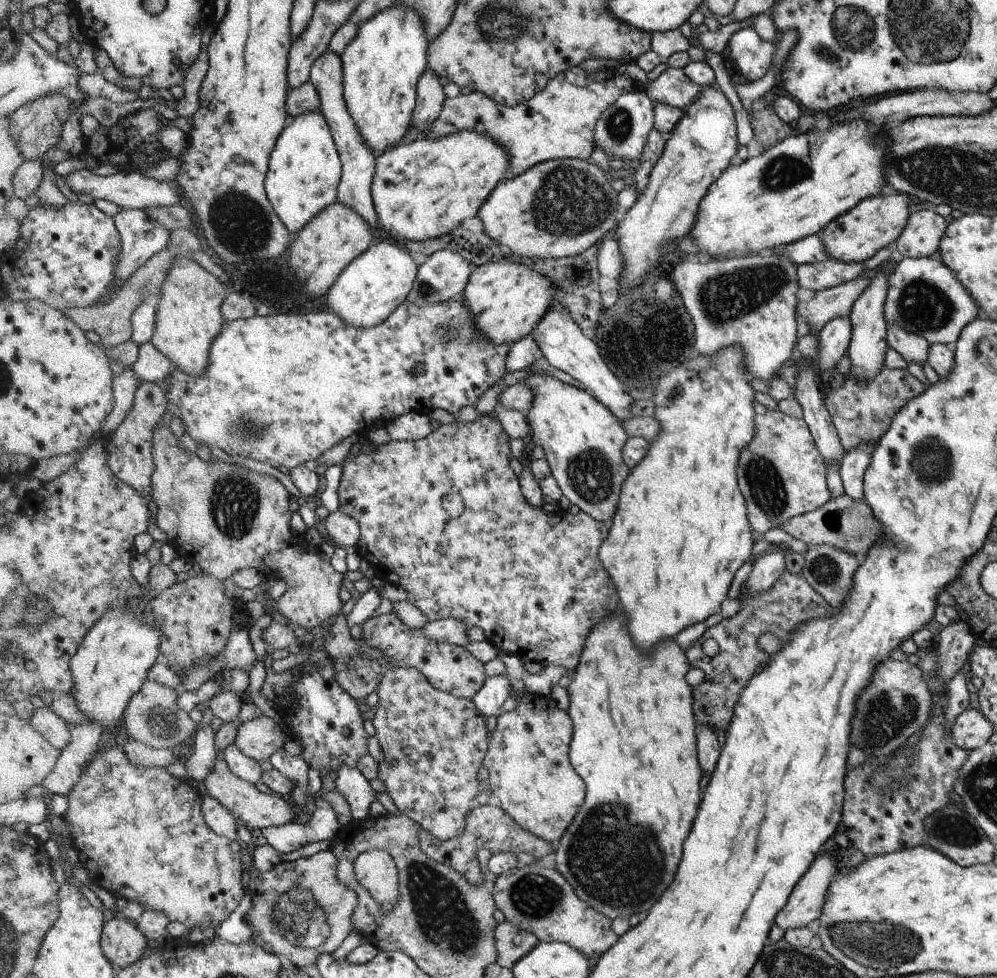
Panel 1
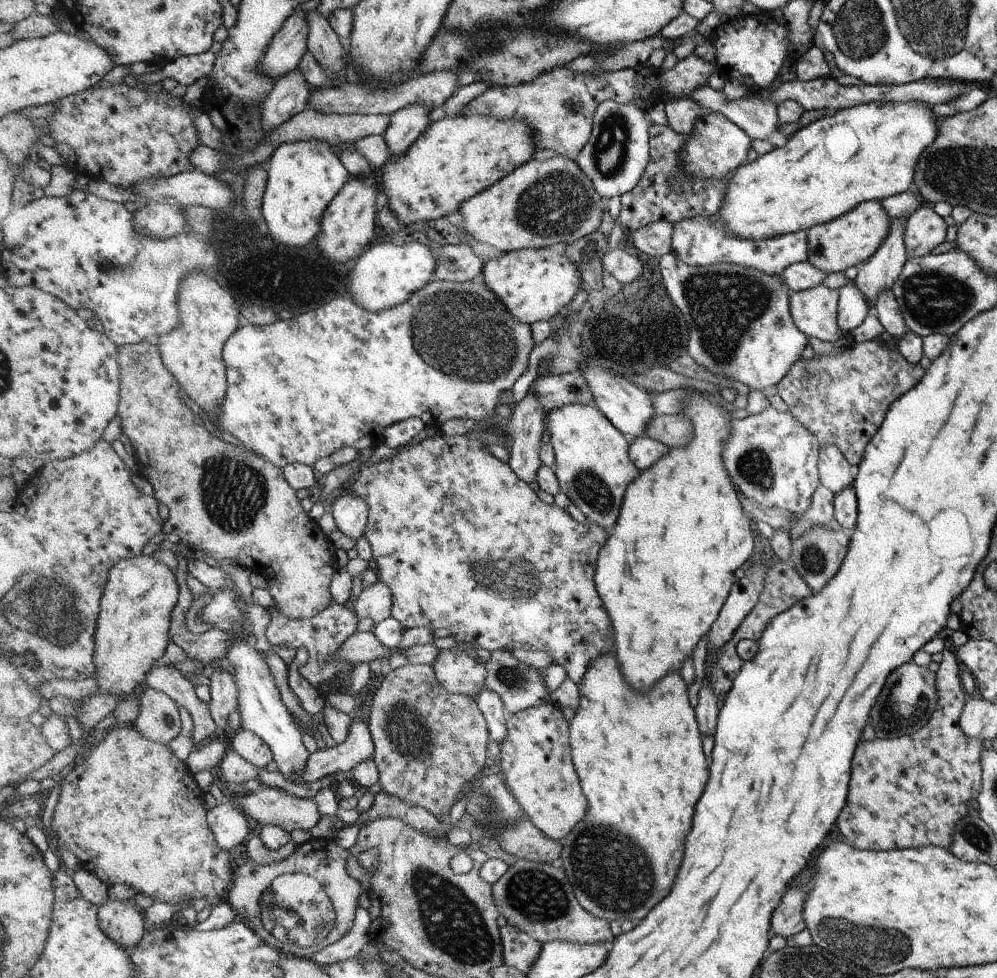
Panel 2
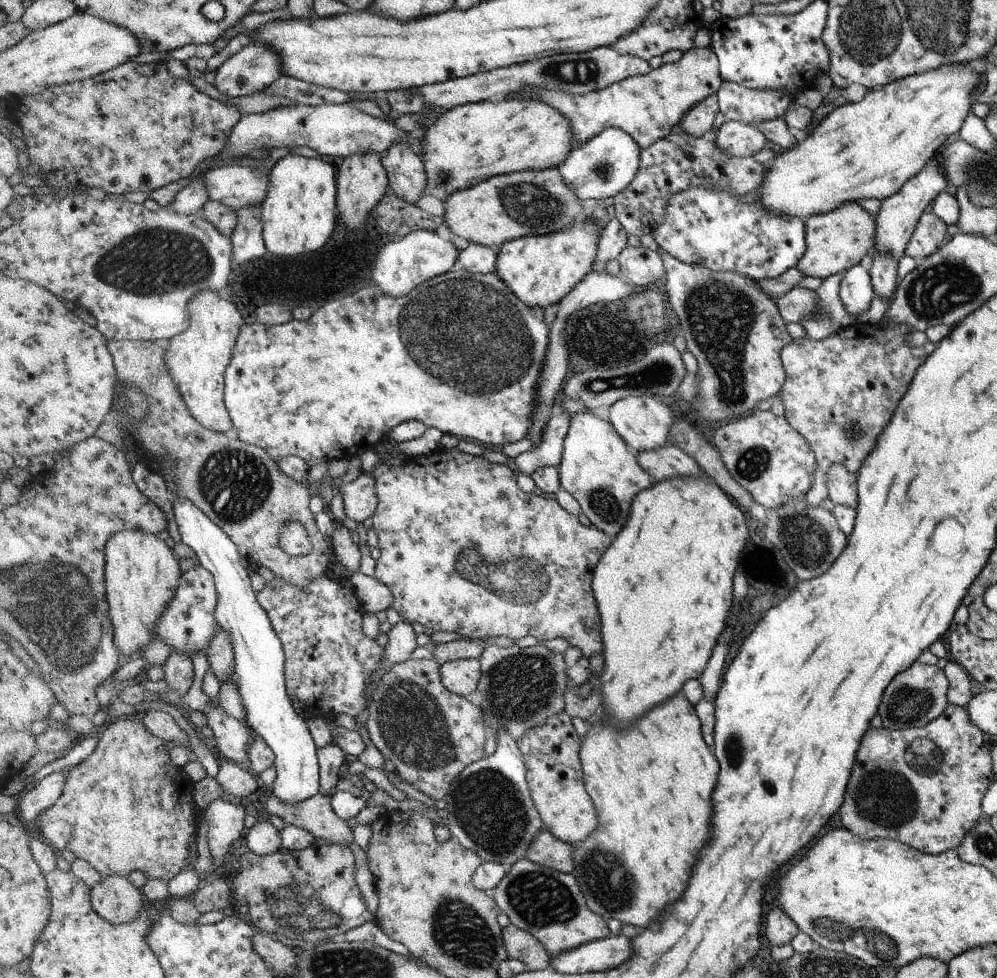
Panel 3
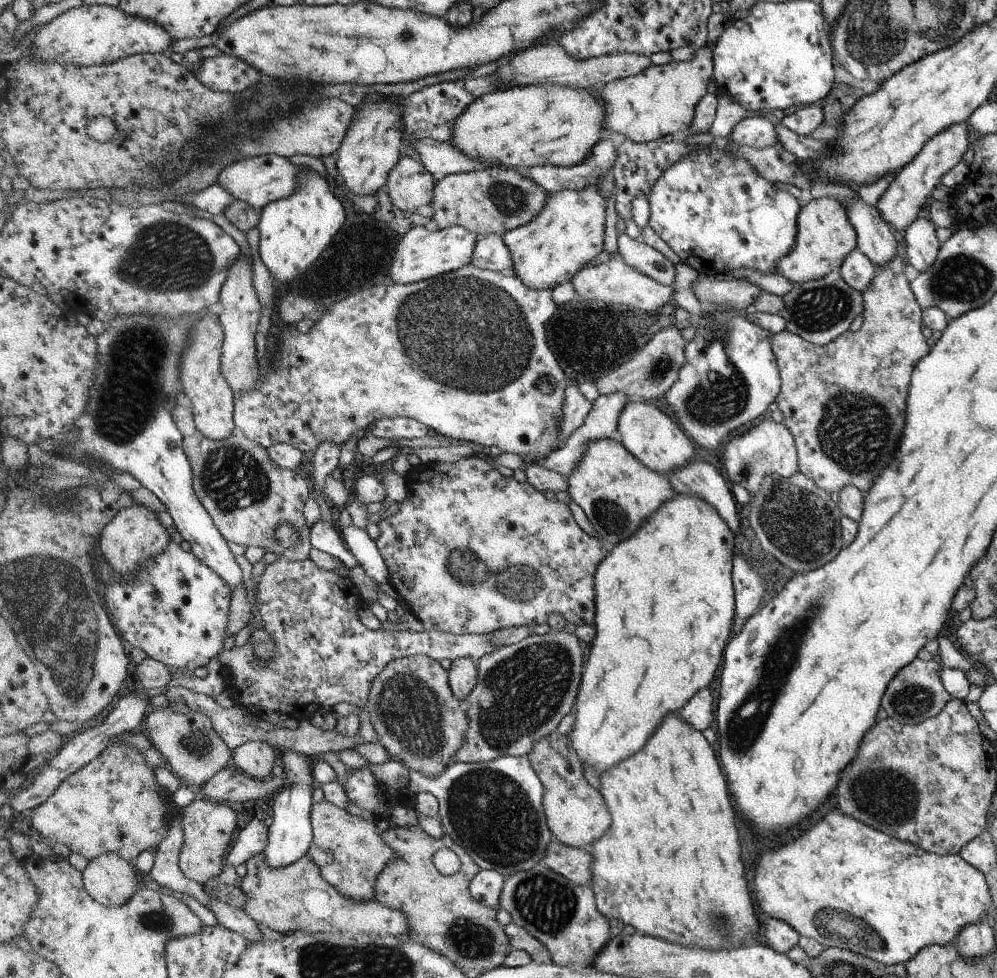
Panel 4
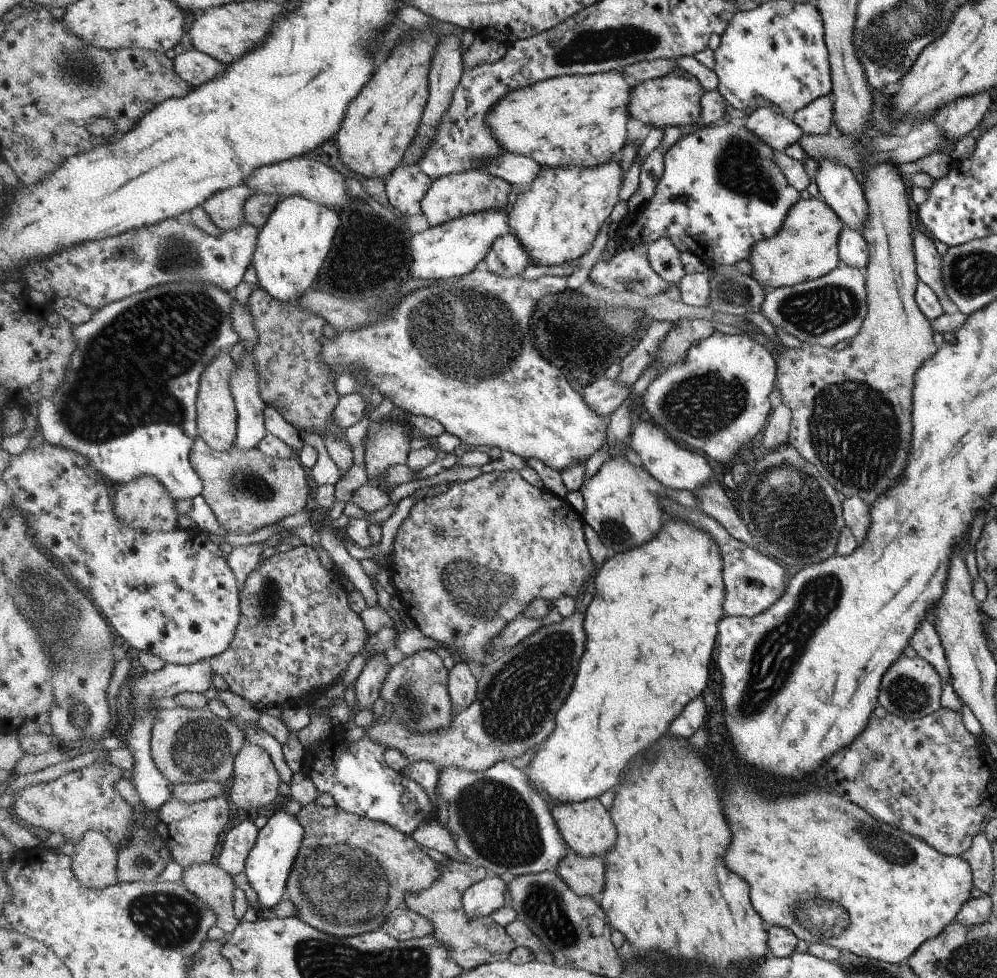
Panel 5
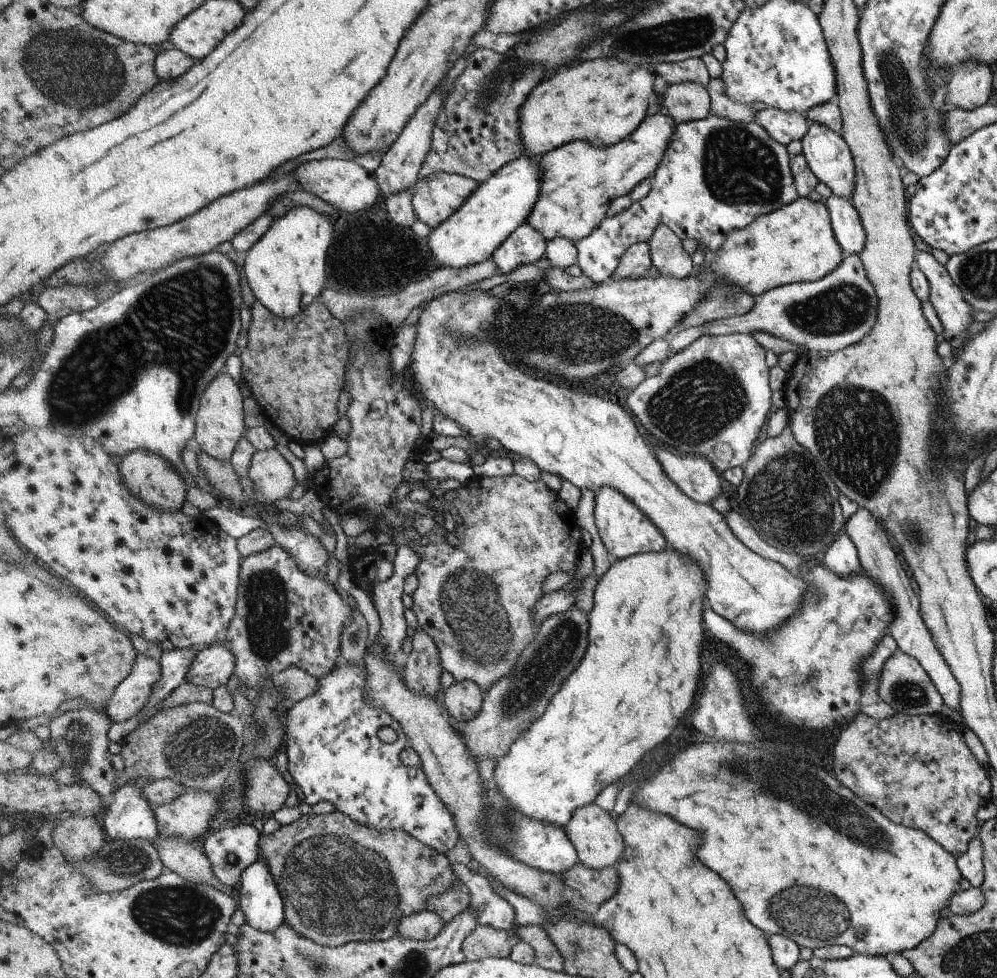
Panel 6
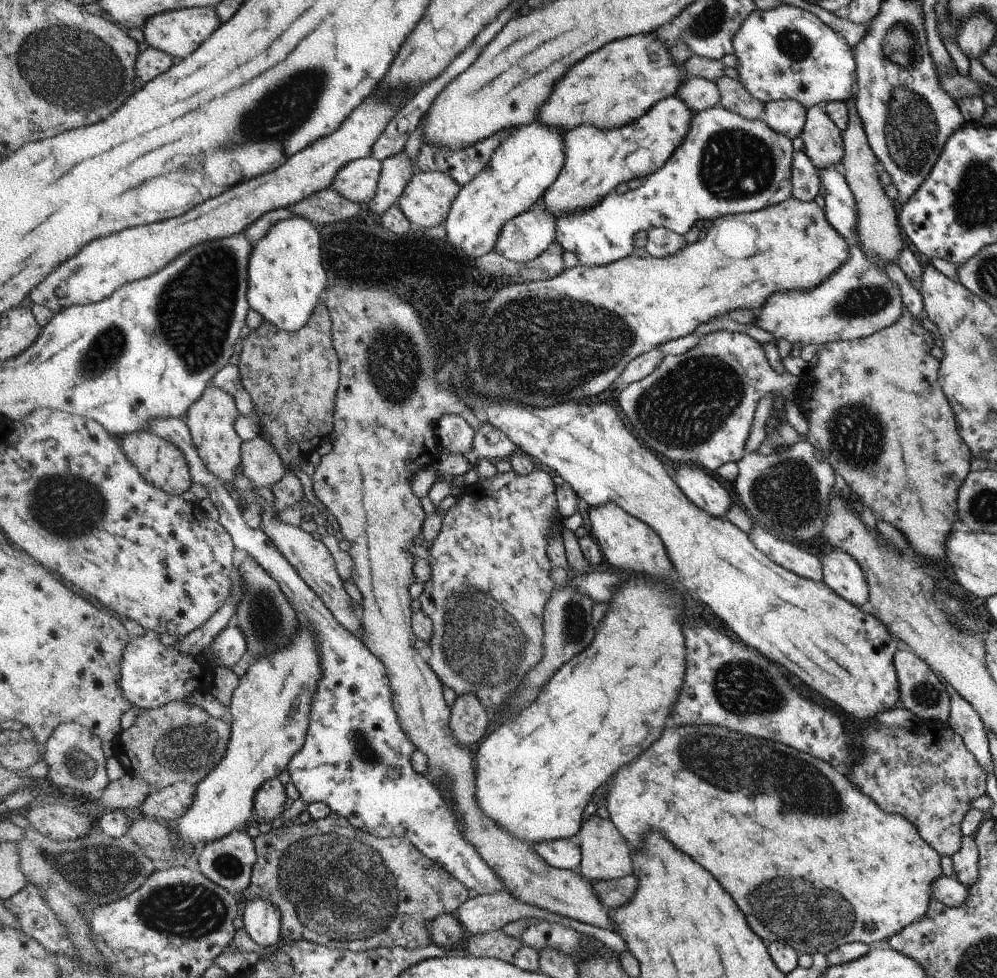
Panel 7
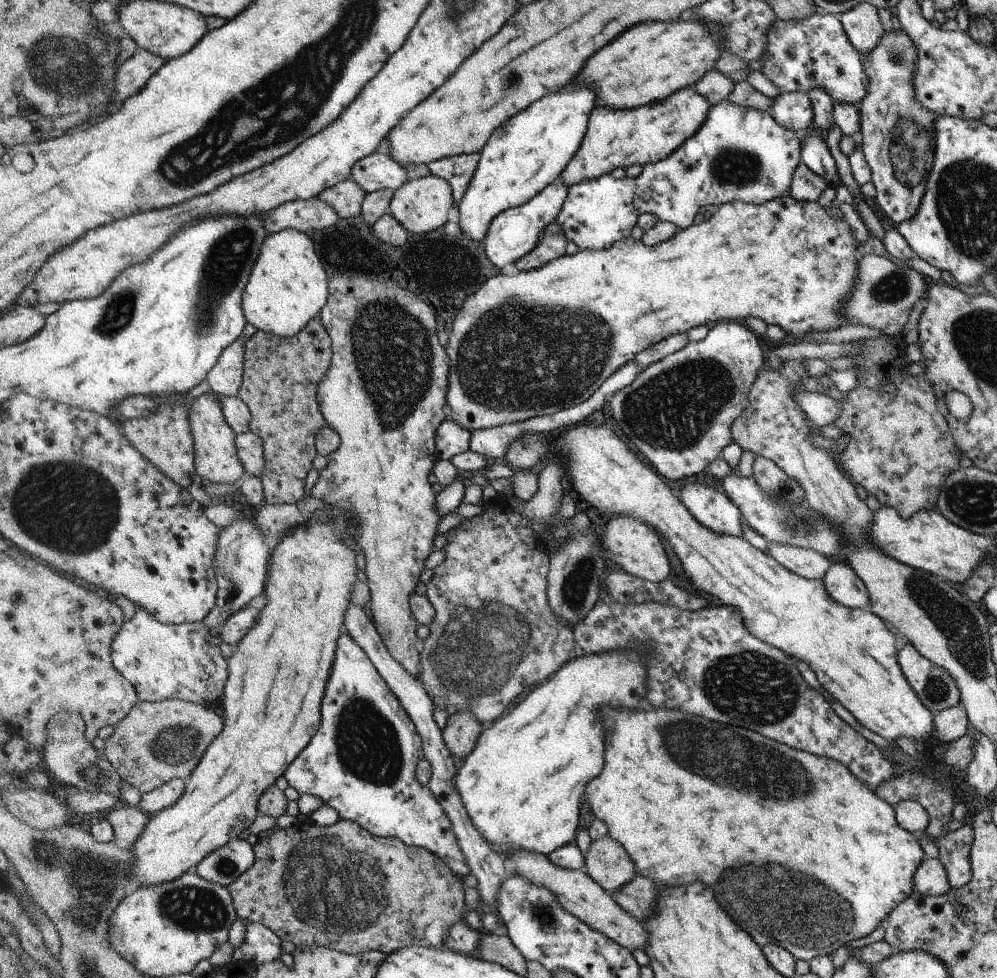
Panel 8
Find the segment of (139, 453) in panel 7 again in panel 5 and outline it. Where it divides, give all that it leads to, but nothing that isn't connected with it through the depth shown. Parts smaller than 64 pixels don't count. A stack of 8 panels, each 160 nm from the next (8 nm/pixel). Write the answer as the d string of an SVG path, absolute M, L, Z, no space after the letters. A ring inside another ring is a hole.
M154 475L142 477L127 485L118 485L115 487L115 491L114 498L116 498L118 518L122 519L127 525L146 532L172 532L179 528L180 515L176 510L175 498L170 496L162 481Z

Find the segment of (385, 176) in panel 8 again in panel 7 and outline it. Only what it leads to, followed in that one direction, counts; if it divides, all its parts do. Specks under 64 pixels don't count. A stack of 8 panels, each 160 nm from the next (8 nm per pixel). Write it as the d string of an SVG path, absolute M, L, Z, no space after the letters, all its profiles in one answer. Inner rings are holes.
M372 156L350 161L337 171L332 188L350 202L365 208L377 191L381 170L382 162Z

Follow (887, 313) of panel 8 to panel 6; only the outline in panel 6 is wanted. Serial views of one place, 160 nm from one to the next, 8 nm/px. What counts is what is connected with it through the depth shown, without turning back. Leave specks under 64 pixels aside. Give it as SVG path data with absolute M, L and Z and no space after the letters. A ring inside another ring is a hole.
M844 255L841 264L824 278L769 290L755 299L749 313L704 323L701 331L710 336L767 332L792 344L806 346L810 352L829 350L833 353L862 340L871 331L877 322L877 302L860 257Z

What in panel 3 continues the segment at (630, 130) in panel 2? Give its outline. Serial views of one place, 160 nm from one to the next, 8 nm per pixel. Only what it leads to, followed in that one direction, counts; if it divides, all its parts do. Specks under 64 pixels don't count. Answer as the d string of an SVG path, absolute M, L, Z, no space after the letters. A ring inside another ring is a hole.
M610 126L591 141L575 145L566 161L558 166L558 171L580 199L614 197L636 178L641 150L630 134Z

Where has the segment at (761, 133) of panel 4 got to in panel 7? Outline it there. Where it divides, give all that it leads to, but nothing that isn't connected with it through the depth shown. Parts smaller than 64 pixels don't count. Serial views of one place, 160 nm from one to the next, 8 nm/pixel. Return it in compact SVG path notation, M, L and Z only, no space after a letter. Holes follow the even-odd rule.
M792 99L766 103L763 114L770 128L788 138L801 136L808 120L808 108Z

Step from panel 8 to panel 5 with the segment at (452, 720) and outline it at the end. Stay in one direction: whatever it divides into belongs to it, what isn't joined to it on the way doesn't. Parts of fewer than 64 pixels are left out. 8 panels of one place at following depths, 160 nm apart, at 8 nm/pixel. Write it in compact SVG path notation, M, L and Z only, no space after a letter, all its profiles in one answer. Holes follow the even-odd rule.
M464 661L456 662L449 670L448 689L456 713L468 708L477 698L477 680Z

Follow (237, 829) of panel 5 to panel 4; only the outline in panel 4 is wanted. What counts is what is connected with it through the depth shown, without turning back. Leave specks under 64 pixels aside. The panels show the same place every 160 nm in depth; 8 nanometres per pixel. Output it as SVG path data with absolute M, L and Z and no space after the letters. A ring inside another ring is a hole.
M252 818L252 821L238 833L227 858L227 864L234 868L245 864L256 854L261 854L269 845L269 828L263 819Z

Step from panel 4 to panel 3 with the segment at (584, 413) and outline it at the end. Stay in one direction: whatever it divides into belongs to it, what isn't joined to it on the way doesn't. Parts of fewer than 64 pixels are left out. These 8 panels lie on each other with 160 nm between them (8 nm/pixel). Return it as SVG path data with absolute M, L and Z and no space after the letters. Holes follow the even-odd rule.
M562 396L559 397L552 404L550 419L542 430L540 444L513 459L522 474L531 476L532 472L536 472L536 468L540 468L540 466L555 467L560 465L565 437L568 434L573 415L562 409L563 398Z

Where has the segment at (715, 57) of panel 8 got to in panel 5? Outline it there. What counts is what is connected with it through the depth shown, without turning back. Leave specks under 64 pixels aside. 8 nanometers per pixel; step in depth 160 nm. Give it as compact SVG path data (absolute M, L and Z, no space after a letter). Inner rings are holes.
M608 71L605 73L596 73L591 75L566 75L562 78L552 78L546 82L538 81L533 85L525 86L516 92L506 94L500 102L494 106L494 110L488 114L489 126L492 127L493 134L497 138L497 142L501 144L509 153L532 157L538 164L543 167L567 167L570 163L574 163L576 167L599 167L600 165L610 163L614 158L621 154L621 150L627 144L626 123L629 119L628 104L632 96L632 87L627 82L625 75L618 71Z

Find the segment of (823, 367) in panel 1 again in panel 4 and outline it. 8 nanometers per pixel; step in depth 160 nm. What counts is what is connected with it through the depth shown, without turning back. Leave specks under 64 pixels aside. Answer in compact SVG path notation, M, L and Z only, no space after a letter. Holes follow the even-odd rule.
M857 249L845 259L840 270L846 283L862 294L864 290L869 289L870 282L873 282L873 279L877 277L877 269L872 260L864 252Z

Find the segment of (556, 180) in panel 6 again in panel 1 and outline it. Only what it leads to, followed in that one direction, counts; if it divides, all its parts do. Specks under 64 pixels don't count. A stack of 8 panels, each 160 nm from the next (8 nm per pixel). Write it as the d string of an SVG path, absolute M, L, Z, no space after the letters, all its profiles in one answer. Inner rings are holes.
M503 260L475 268L463 293L478 330L494 342L514 345L532 333L550 312L556 302L556 290L551 279L540 270Z

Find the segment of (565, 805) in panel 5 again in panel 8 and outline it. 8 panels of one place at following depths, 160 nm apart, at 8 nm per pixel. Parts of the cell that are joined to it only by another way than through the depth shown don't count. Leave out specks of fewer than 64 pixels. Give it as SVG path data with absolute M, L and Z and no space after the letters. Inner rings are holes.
M609 834L592 840L586 852L585 864L585 872L610 894L614 894L636 877L636 863L622 843Z

